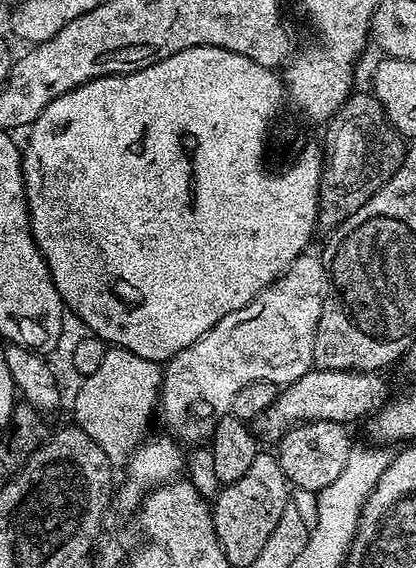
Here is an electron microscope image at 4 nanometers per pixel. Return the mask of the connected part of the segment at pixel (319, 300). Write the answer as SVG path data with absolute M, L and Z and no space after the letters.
M311 253L299 254L286 272L266 286L248 306L225 316L225 320L209 328L201 340L189 344L189 348L167 359L163 366L163 386L159 389L158 409L173 437L183 442L206 443L221 419L231 413L233 399L237 392L241 392L241 388L245 388L245 384L265 380L282 388L312 370L315 366L313 340L317 336L323 302L329 297L329 279L322 257L318 253Z

